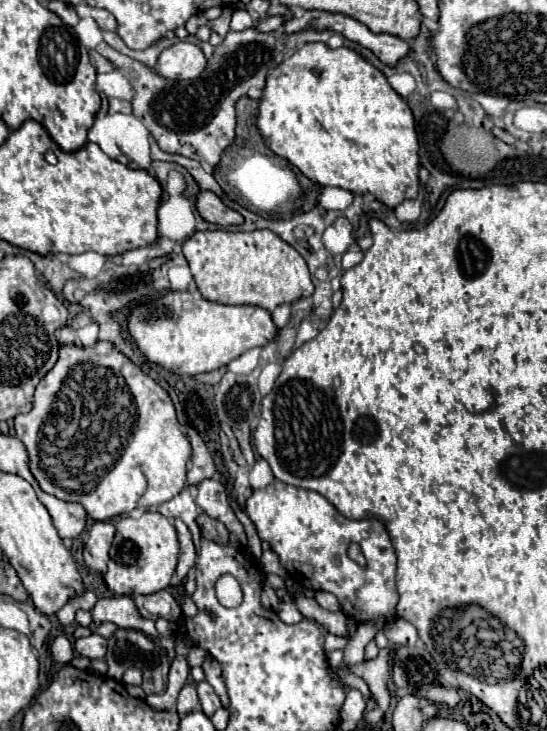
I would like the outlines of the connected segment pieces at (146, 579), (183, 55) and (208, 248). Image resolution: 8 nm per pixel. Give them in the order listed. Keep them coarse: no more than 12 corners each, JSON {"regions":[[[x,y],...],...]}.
{"regions":[[[122,518],[104,580],[118,596],[168,588],[174,524]],[[192,42],[164,48],[154,72],[168,80],[194,80],[206,68]],[[270,230],[194,232],[182,252],[210,302],[272,312],[314,294]]]}

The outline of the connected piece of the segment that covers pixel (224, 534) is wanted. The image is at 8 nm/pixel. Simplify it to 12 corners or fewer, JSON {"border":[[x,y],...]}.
{"border":[[200,514],[204,538],[218,544],[228,542],[228,530],[218,520]]}

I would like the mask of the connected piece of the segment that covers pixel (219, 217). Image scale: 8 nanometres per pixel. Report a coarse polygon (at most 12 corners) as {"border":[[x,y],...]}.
{"border":[[198,192],[196,212],[212,224],[242,224],[242,216],[214,194]]}

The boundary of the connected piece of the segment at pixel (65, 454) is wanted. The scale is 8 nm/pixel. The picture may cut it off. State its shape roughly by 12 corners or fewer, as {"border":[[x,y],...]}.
{"border":[[110,342],[62,346],[16,416],[40,488],[156,508],[192,454]]}

